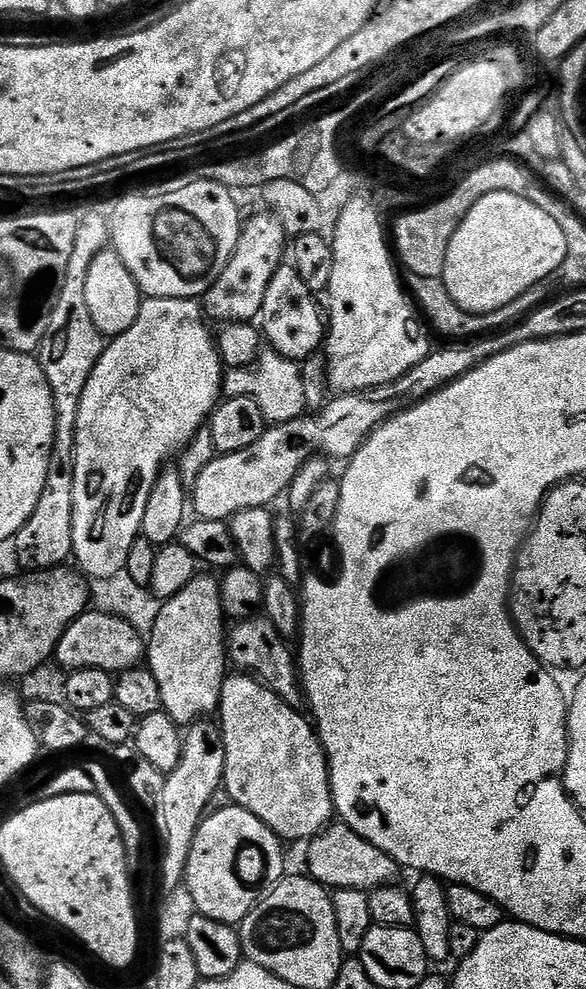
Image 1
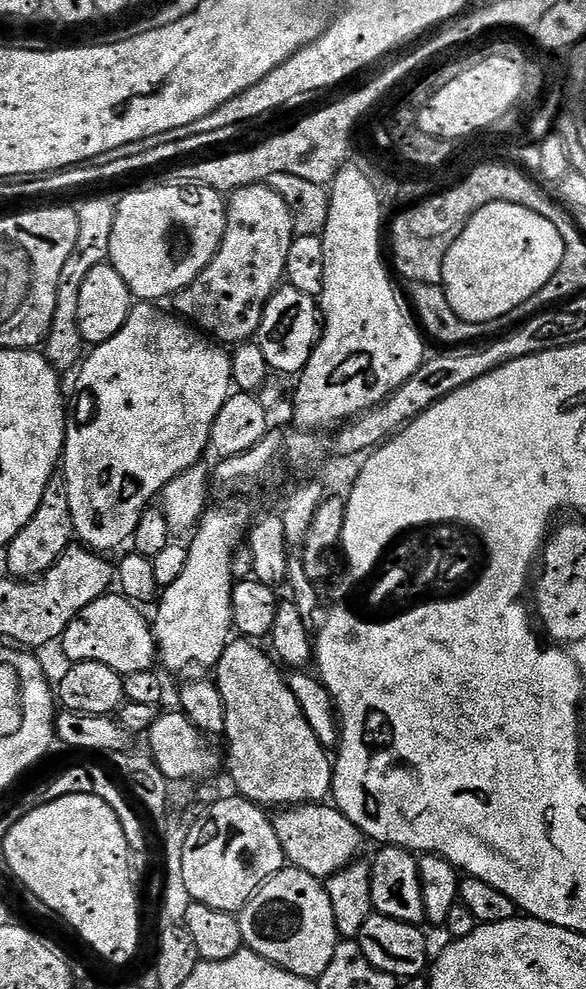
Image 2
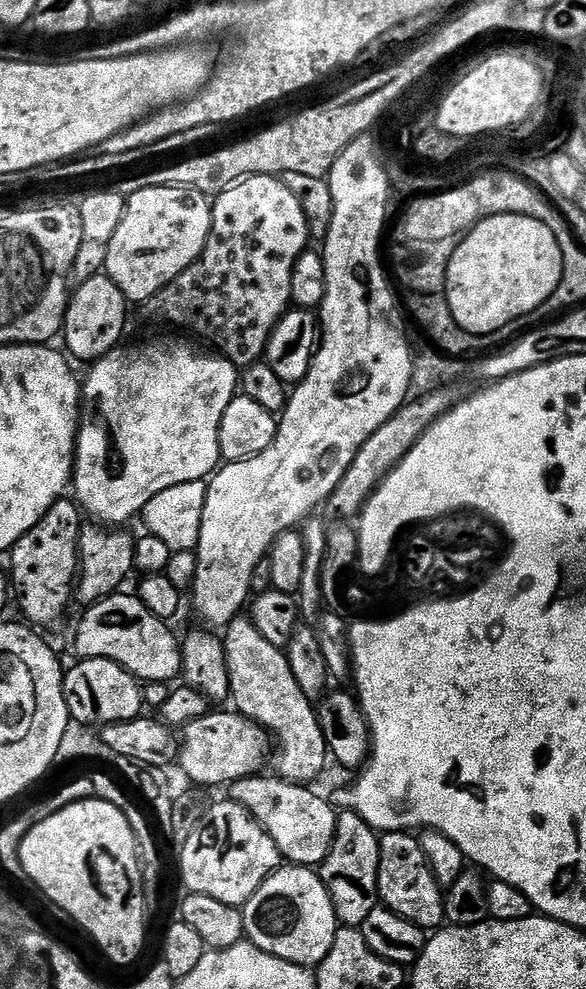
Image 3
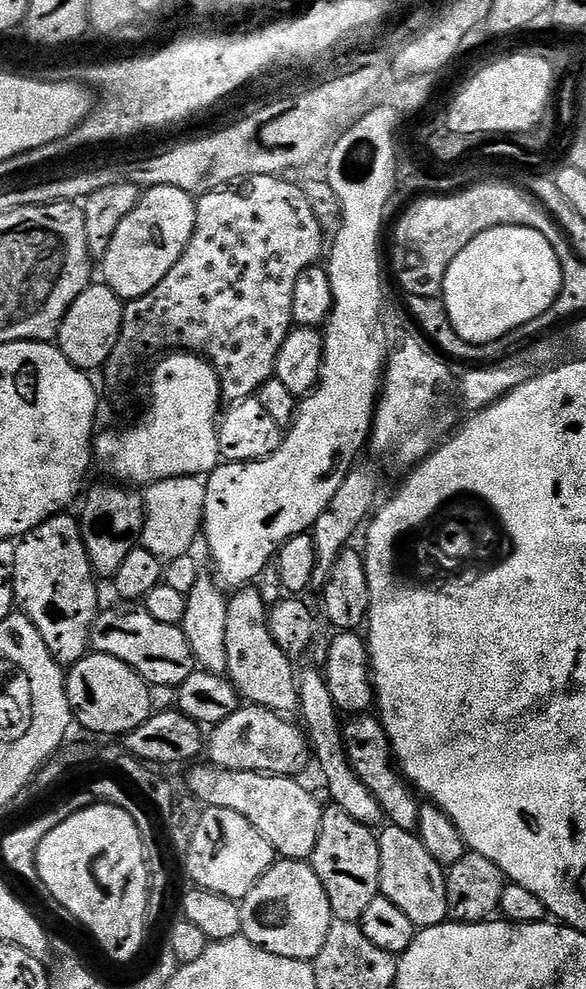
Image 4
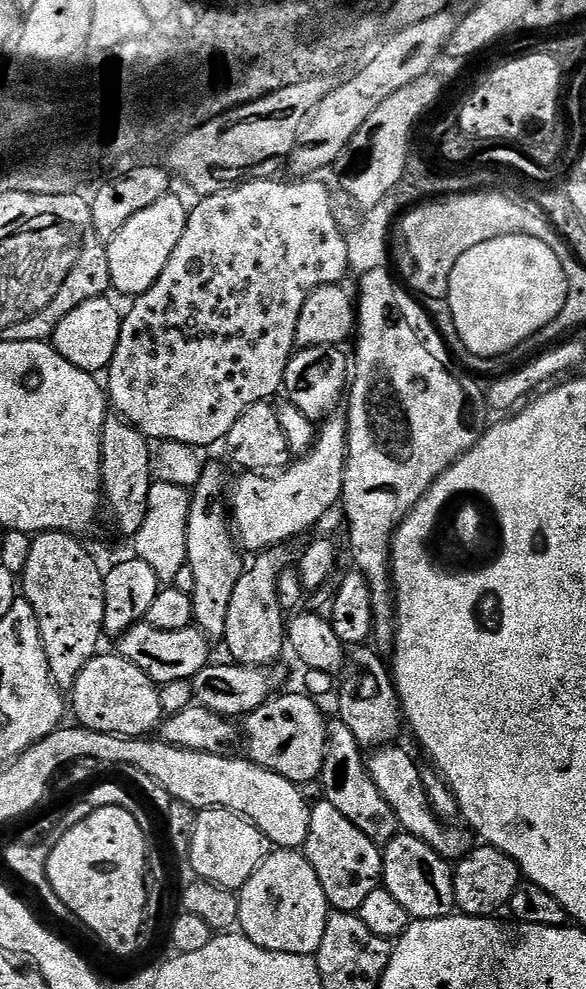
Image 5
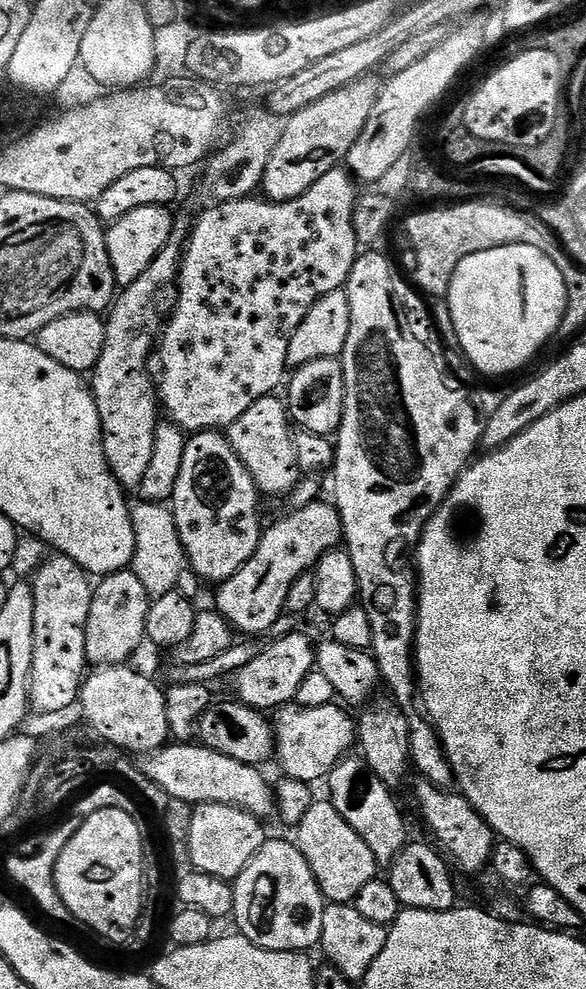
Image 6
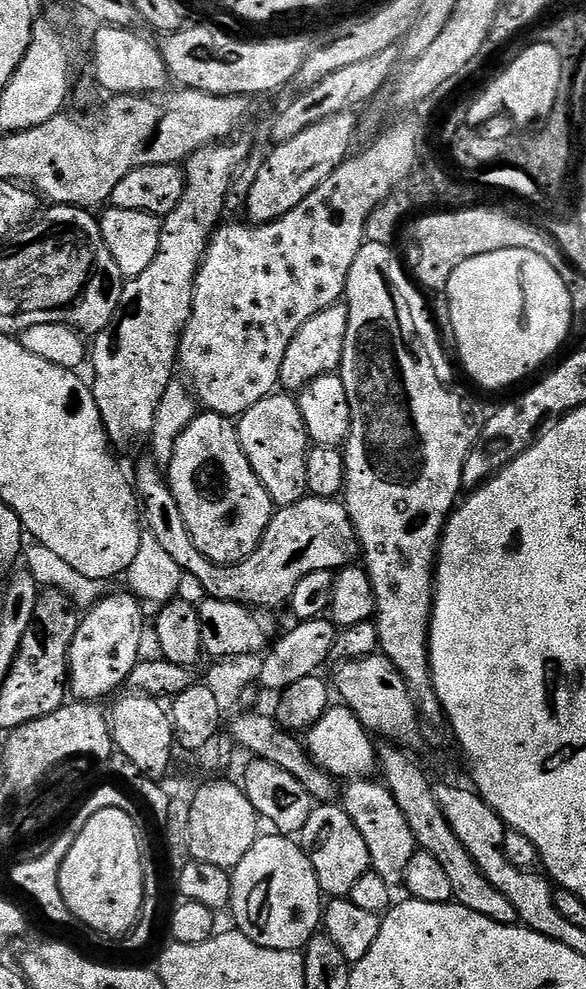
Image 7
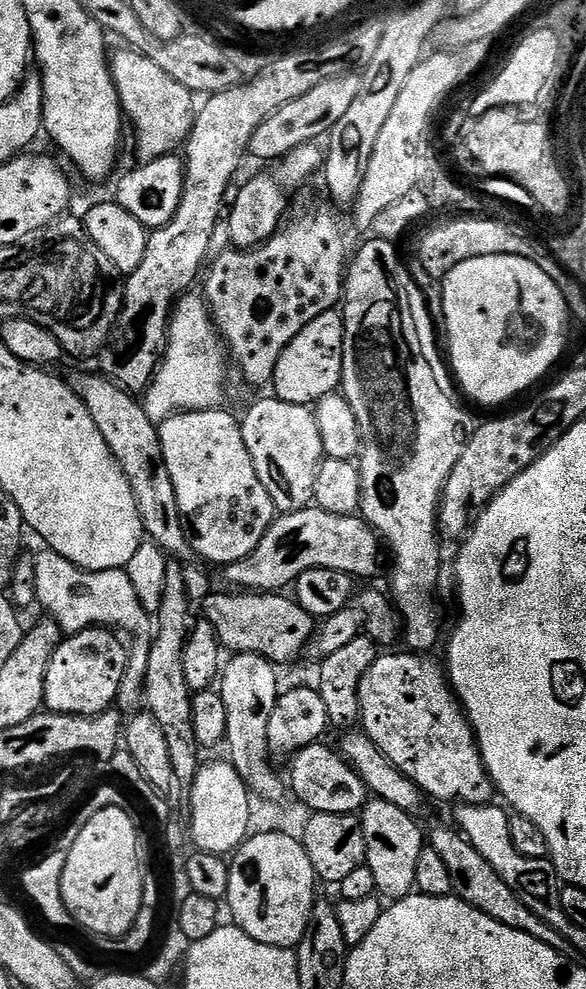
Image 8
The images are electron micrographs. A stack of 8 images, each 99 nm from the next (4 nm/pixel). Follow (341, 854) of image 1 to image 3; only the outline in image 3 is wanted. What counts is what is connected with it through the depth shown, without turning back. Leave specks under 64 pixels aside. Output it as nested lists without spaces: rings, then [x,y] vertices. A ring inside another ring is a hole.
[[[257,774],[230,785],[230,800],[233,804],[242,805],[258,821],[262,830],[274,838],[274,846],[278,846],[281,857],[289,865],[315,869],[323,864],[334,842],[338,812],[323,795],[315,796],[310,789],[274,774]]]

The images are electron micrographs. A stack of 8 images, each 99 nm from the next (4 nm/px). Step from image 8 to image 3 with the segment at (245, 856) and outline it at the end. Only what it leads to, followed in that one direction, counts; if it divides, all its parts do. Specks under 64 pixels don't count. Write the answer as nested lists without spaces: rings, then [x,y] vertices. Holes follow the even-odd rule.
[[[299,866],[277,868],[242,905],[242,911],[247,943],[286,962],[312,970],[320,965],[326,954],[330,954],[330,946],[334,946],[338,921],[319,871]]]

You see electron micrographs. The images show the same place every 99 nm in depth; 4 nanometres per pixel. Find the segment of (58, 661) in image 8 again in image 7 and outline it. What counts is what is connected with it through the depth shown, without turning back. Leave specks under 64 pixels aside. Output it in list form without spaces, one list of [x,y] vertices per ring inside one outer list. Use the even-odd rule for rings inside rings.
[[[128,590],[116,592],[113,596],[105,595],[81,615],[80,625],[74,634],[74,642],[70,642],[68,655],[68,687],[77,701],[100,702],[104,700],[103,696],[116,691],[119,693],[119,688],[123,689],[127,685],[131,671],[142,660],[140,647],[144,644],[144,623],[146,617],[140,603]]]

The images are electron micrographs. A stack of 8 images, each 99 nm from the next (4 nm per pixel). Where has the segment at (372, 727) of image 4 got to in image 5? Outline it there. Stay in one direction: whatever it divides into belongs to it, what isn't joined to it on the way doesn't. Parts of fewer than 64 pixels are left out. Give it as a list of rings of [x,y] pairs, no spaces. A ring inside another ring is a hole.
[[[396,747],[377,748],[367,757],[368,773],[374,786],[378,786],[378,794],[386,798],[390,810],[394,810],[397,825],[407,835],[418,838],[418,842],[426,842],[426,846],[434,849],[443,860],[459,861],[470,850],[469,833],[463,827],[443,824],[437,818],[432,807],[428,805],[428,795],[420,781],[421,765],[416,764],[415,758],[406,749]]]

